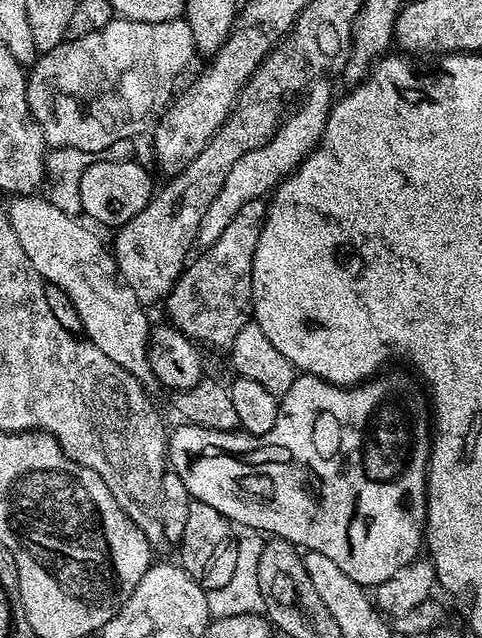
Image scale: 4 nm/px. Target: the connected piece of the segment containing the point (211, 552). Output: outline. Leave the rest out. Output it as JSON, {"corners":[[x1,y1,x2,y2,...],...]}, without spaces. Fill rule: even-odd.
{"corners":[[192,501,188,504,182,527,184,532,180,535,179,565,206,592,222,589,233,576,234,565,237,564,238,545,234,525,213,506,201,501]]}

